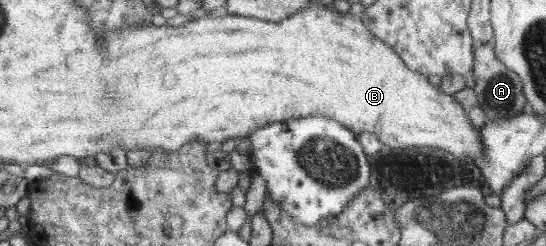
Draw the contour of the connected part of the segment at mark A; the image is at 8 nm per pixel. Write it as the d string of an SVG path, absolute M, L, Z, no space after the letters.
M492 42L477 45L471 78L480 103L482 103L484 111L488 113L488 121L510 117L527 107L526 100L523 98L522 80L519 79L519 75L514 74L496 58Z

